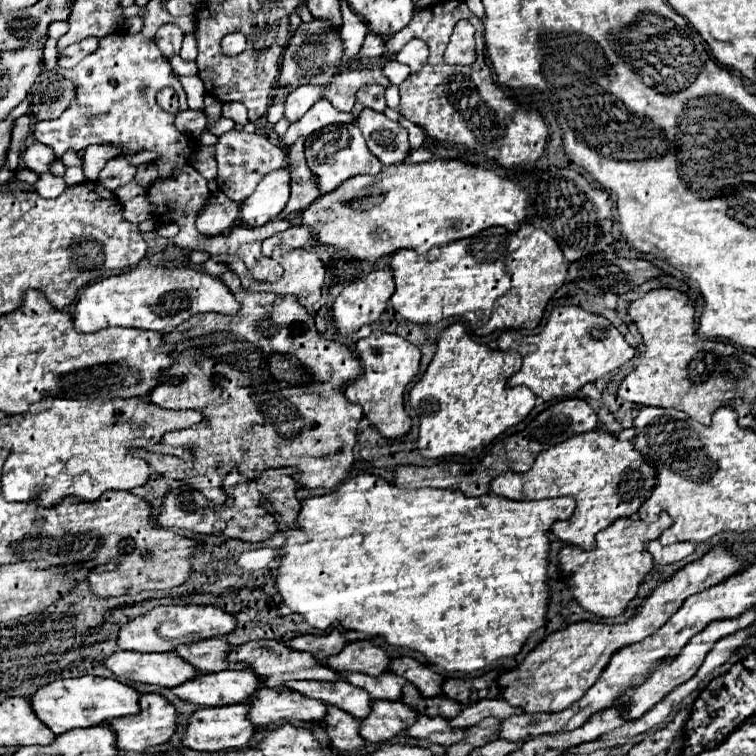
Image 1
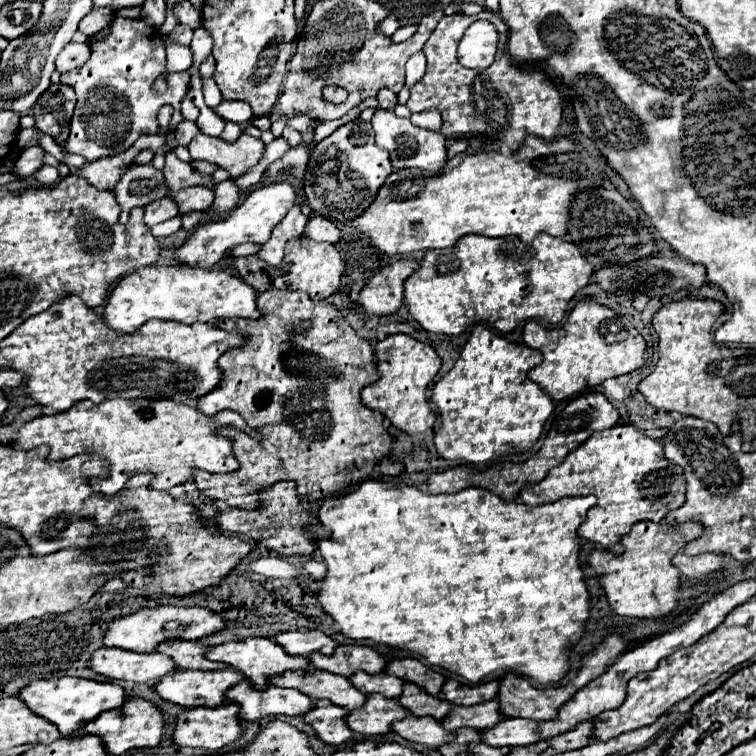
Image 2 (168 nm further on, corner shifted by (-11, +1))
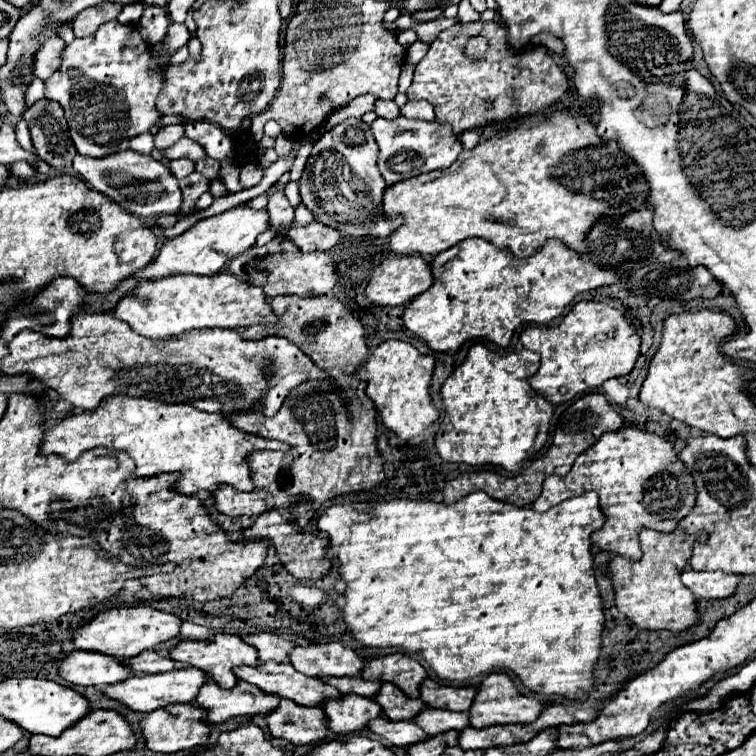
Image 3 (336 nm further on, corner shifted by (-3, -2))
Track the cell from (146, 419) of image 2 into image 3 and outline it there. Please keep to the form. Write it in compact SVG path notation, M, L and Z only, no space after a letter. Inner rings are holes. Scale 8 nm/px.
M112 395L98 409L70 415L62 423L48 429L44 435L44 443L42 443L40 451L44 455L56 453L56 455L72 461L84 449L92 449L92 447L100 447L100 445L128 451L132 455L132 459L136 461L136 475L140 475L140 477L152 477L152 475L160 475L160 473L180 473L182 477L176 485L176 491L180 491L180 493L184 491L186 495L198 493L202 489L212 491L214 487L218 487L222 483L232 485L238 491L252 491L254 483L250 479L250 473L252 473L250 465L246 461L248 455L252 451L260 451L260 449L274 449L274 451L288 451L290 449L288 443L268 441L264 437L236 429L232 425L232 421L222 413L204 413L204 411L200 411L192 405L184 405L184 403L174 405L174 403L160 403L160 401L130 397L130 395Z

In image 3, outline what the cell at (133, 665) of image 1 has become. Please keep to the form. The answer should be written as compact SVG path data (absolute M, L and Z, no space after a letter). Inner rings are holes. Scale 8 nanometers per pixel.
M72 651L58 669L60 677L66 679L68 683L76 685L112 685L118 681L124 681L126 677L132 675L128 667L118 663L118 659L112 659L102 653L92 653L92 651Z

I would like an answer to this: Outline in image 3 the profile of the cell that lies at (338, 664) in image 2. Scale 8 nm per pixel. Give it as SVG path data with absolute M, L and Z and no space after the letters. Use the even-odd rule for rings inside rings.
M322 643L296 647L288 655L296 671L316 677L320 673L334 677L356 677L362 669L362 659L342 643Z

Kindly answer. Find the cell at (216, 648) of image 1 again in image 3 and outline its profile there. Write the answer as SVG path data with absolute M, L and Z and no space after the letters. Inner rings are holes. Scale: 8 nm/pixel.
M142 651L132 659L120 659L120 663L134 673L166 673L182 667L182 663L176 663L166 655L158 655L156 651Z

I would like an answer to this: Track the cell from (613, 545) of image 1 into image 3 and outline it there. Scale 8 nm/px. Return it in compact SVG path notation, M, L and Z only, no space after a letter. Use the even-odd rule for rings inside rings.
M642 529L640 531L640 547L644 557L634 561L630 569L624 569L624 579L620 573L614 573L614 593L616 607L624 613L632 623L650 631L684 631L700 621L700 613L696 611L698 601L684 583L680 581L680 571L686 569L688 559L692 555L692 545L696 539L682 531L660 533Z

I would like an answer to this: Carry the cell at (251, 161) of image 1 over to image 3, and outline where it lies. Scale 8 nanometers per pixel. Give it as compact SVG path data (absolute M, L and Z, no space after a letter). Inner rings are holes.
M184 137L184 139L180 139L178 143L174 143L172 147L168 147L168 151L160 151L166 159L180 159L180 157L186 157L186 159L192 159L192 161L198 161L198 159L202 159L202 157L206 157L206 153L204 153L204 149L198 145L198 143L194 143L194 141L190 141L188 137Z

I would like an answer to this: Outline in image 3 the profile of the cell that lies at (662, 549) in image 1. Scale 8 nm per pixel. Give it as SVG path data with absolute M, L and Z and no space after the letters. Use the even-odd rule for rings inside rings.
M694 571L682 573L682 583L696 595L696 599L728 599L736 593L740 577L722 571Z

